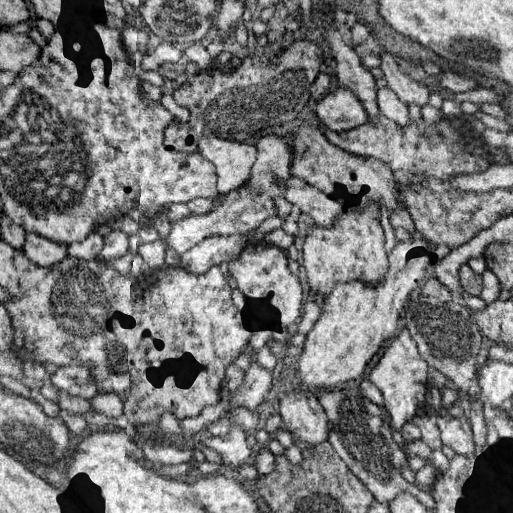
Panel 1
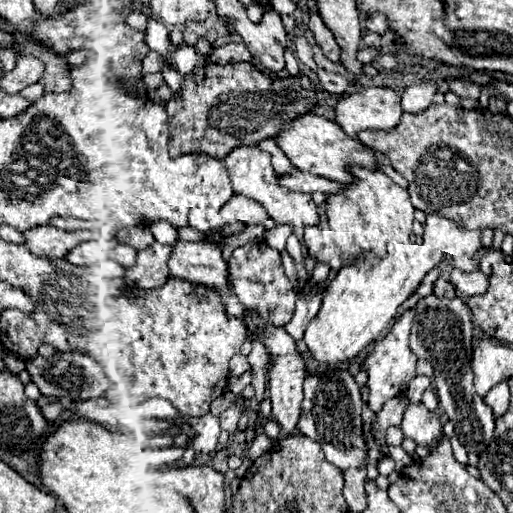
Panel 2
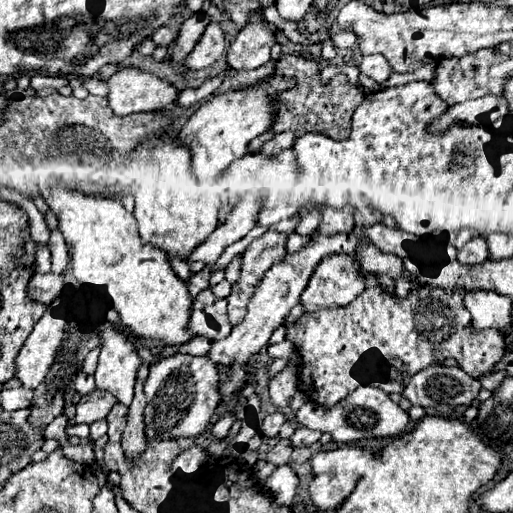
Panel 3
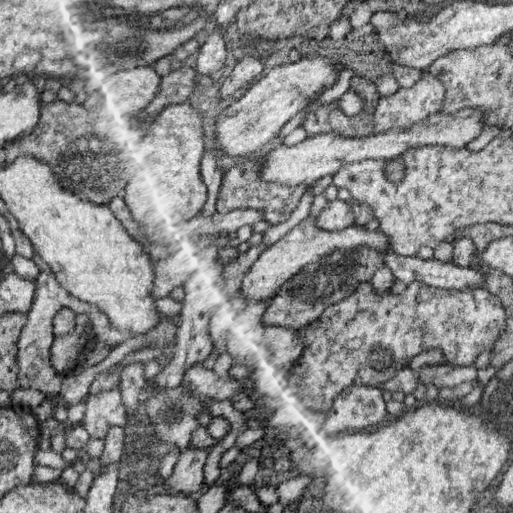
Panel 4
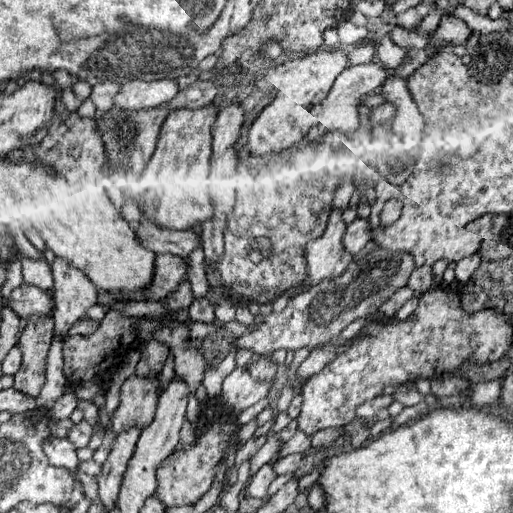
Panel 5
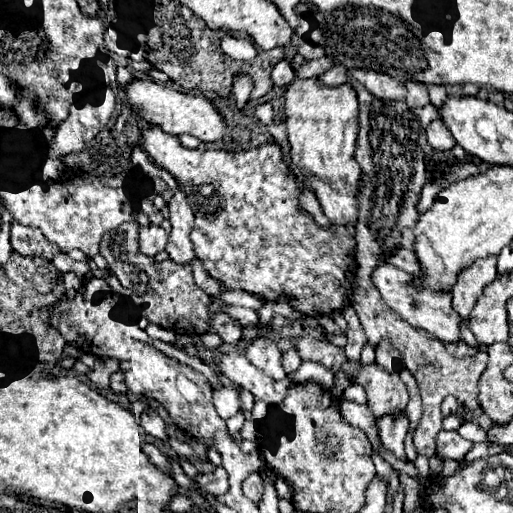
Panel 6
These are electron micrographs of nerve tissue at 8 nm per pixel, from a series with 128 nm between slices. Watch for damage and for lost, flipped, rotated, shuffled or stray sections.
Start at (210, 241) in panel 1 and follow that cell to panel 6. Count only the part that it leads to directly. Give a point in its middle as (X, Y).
(152, 239)

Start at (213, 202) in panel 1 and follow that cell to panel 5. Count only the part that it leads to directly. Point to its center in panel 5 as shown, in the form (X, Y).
(177, 243)

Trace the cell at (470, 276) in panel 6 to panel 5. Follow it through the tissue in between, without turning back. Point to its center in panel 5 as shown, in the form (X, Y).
(74, 293)

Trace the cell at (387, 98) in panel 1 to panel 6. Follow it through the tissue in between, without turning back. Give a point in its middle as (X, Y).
(417, 95)

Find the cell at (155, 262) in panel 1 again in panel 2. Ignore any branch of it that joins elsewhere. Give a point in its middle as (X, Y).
(124, 256)

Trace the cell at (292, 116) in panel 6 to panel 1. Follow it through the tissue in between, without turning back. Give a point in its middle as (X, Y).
(354, 248)

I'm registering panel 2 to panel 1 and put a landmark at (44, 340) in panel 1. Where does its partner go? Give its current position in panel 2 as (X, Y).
(33, 330)

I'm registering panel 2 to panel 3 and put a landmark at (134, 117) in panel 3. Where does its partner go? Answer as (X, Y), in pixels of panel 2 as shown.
(387, 127)

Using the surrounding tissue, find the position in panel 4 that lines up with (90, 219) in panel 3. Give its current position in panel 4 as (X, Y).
(71, 228)

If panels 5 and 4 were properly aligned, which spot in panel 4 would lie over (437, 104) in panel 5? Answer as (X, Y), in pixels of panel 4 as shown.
(456, 97)

